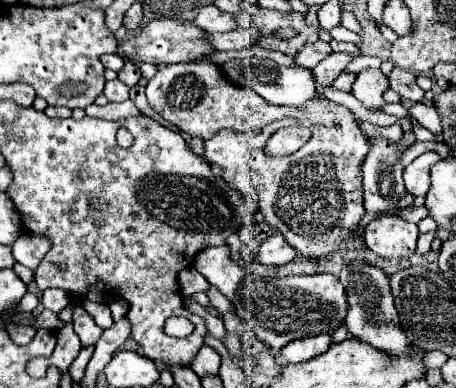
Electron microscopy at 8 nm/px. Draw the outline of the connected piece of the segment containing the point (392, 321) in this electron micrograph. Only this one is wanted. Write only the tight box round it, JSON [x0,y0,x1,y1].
[340,259,408,355]

